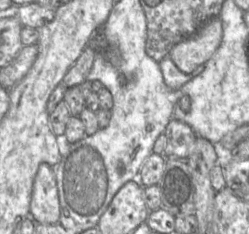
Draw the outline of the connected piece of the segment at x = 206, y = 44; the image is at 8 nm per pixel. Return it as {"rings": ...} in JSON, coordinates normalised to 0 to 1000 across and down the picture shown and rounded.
{"rings":[[[880,68],[855,73],[783,145],[707,188],[683,214],[679,244],[723,303],[763,316],[855,239],[892,154],[892,90]]]}

